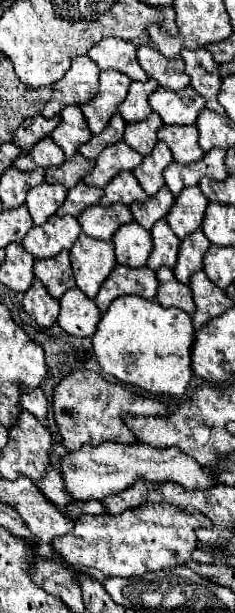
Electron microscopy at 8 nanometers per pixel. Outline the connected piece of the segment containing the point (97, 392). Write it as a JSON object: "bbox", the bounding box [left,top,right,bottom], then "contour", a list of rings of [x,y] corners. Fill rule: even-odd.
{"bbox":[53,370,169,450],"contour":[[[75,370],[67,374],[53,390],[53,418],[61,434],[61,442],[67,450],[79,450],[85,444],[103,444],[103,442],[119,442],[133,444],[135,436],[121,420],[121,412],[131,412],[137,416],[165,416],[169,410],[163,402],[139,396],[121,384],[107,382],[97,372],[91,370]]]}

